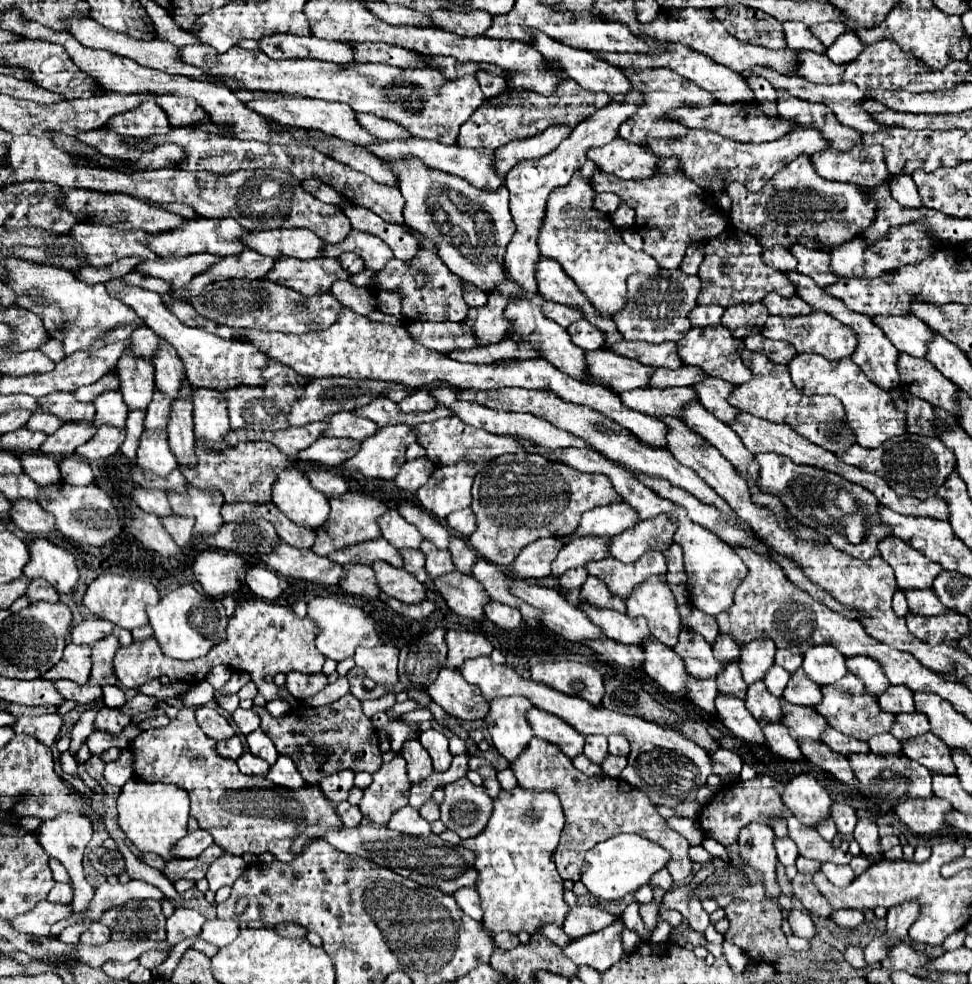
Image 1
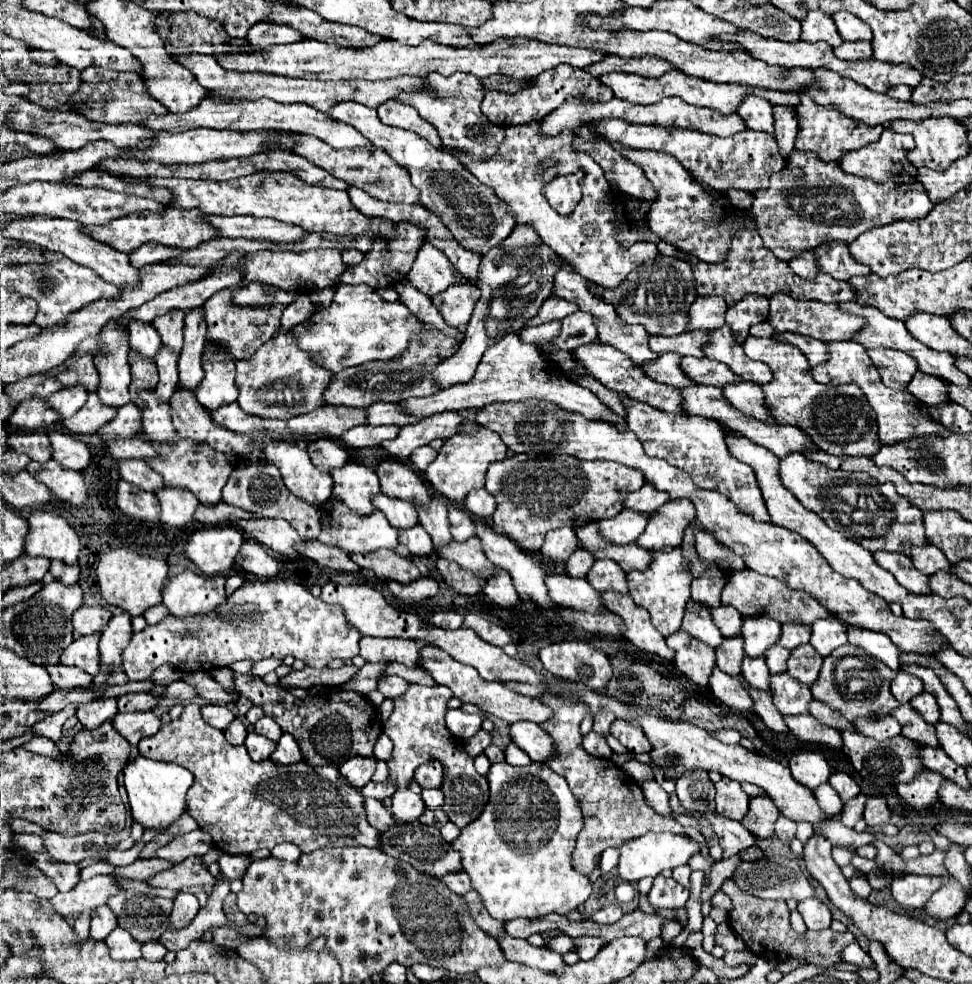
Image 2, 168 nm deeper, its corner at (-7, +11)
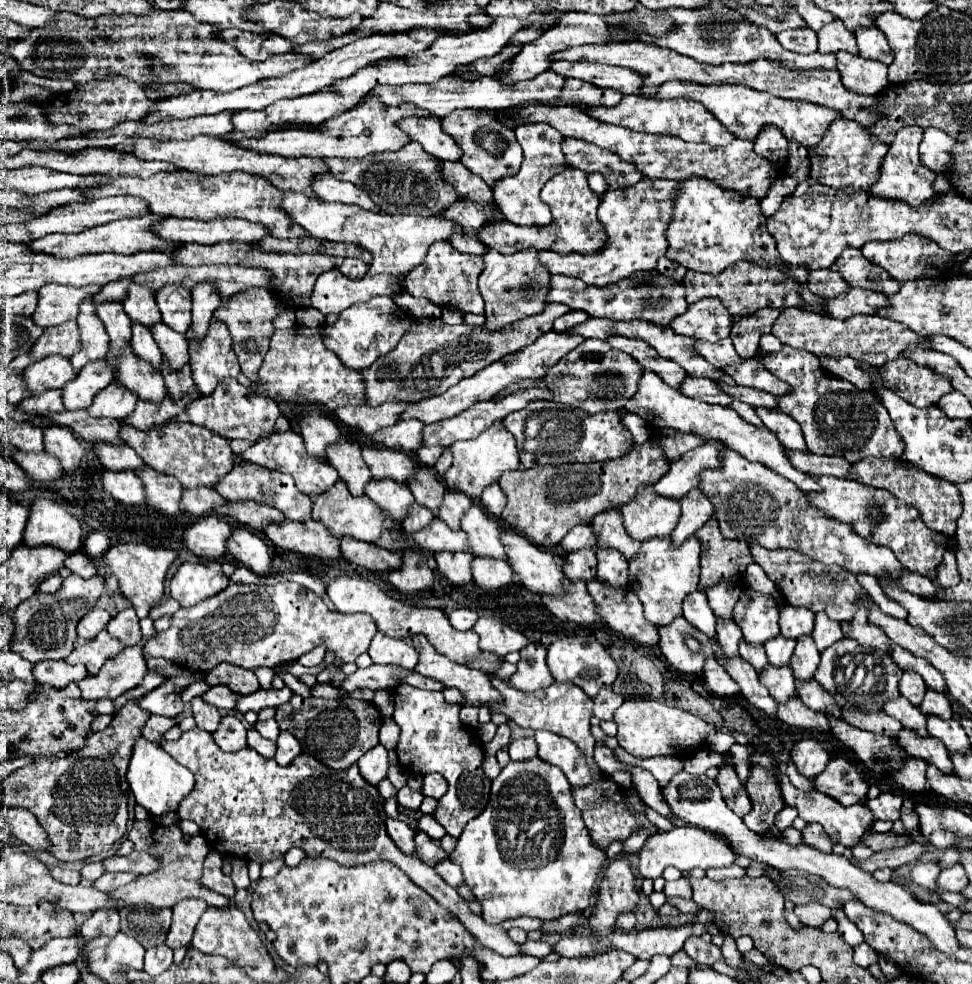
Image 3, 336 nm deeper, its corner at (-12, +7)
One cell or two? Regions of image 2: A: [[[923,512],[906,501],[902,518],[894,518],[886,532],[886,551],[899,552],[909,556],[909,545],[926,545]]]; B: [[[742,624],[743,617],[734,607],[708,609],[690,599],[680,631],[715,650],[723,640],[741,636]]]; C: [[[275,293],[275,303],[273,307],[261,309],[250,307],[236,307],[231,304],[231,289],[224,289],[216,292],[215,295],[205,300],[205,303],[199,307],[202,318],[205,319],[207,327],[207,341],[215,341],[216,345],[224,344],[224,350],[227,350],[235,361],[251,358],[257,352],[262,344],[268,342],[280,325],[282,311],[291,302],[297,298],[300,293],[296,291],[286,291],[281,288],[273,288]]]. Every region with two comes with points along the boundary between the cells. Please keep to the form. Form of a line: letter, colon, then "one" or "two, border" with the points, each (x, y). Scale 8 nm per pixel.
A: one
B: two, border (711, 609), (711, 620), (724, 639)
C: one

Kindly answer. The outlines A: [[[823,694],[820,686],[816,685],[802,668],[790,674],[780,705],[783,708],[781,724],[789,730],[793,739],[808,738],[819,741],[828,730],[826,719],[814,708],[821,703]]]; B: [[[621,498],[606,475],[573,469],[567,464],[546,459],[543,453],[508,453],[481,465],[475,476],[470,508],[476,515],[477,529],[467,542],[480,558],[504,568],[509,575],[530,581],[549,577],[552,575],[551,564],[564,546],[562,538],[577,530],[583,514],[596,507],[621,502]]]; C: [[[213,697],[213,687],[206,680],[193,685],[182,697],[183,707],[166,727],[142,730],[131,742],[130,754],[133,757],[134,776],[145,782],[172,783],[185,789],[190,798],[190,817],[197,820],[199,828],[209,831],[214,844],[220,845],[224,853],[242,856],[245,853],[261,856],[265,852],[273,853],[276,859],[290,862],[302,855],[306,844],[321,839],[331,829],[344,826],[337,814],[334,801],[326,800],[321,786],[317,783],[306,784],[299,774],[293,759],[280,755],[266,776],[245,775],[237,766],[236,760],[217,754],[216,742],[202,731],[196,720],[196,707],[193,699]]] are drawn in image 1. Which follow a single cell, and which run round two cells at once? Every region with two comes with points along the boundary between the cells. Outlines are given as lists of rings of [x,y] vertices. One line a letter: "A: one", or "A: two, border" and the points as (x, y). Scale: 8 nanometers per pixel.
A: two, border (782, 698), (794, 705), (814, 707)
B: two, border (561, 538), (548, 536), (530, 542), (518, 553), (506, 570)
C: two, border (266, 776), (270, 781), (286, 786), (289, 789), (299, 789), (305, 783)

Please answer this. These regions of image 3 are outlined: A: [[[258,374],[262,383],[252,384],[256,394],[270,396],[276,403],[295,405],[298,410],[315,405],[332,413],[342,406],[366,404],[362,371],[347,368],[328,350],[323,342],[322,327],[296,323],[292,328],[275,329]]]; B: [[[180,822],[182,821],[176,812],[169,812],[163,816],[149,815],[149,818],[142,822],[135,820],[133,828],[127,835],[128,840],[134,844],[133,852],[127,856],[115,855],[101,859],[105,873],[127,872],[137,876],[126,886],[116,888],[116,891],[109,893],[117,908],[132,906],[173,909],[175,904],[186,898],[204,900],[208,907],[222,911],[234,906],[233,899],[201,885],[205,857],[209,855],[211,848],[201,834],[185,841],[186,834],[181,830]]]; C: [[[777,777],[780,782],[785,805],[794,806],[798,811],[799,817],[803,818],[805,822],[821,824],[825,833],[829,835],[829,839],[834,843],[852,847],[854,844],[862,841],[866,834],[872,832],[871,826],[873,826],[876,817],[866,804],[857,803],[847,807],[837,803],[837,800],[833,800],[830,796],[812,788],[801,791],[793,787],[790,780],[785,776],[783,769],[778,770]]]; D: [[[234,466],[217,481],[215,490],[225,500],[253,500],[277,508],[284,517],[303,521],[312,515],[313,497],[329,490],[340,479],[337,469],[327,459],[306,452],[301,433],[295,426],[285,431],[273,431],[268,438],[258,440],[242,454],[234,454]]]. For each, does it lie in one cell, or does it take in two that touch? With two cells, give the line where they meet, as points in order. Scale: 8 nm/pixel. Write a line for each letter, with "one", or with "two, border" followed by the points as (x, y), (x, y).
A: one
B: two, border (134, 850), (147, 851), (159, 863), (154, 871), (137, 876)
C: one
D: two, border (239, 455), (270, 469), (288, 473), (302, 493), (313, 496)

